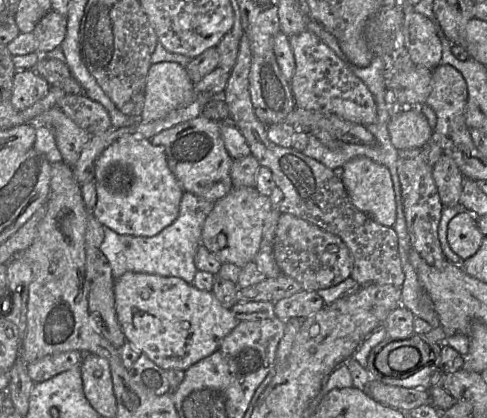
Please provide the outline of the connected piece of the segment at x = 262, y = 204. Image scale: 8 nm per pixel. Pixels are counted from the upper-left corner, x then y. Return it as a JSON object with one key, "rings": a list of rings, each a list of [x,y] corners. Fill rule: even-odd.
{"rings":[[[233,187],[214,204],[207,216],[202,228],[201,244],[222,264],[232,263],[243,268],[253,261],[259,250],[264,221],[272,208],[269,197],[260,194],[255,187]]]}

